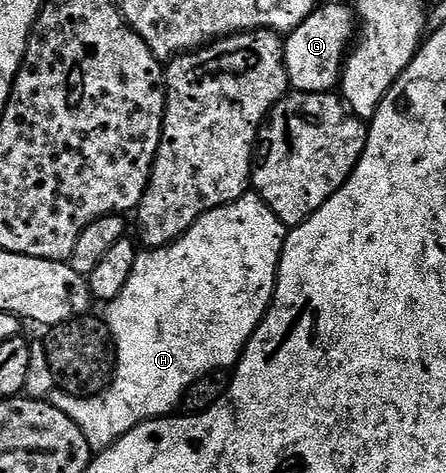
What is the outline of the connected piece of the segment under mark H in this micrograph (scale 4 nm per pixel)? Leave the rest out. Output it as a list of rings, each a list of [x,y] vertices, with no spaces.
[[[248,192],[229,204],[205,212],[176,242],[170,242],[168,246],[162,246],[159,250],[146,249],[144,252],[136,253],[133,272],[129,272],[129,281],[126,282],[125,288],[121,288],[121,296],[117,296],[105,306],[105,310],[107,310],[105,321],[107,329],[111,331],[111,341],[115,348],[115,376],[111,379],[111,385],[96,398],[74,398],[72,394],[66,394],[65,391],[56,389],[49,399],[51,405],[56,406],[61,412],[65,412],[65,416],[69,416],[69,420],[73,420],[73,424],[77,424],[77,428],[81,428],[81,436],[85,436],[91,451],[108,450],[118,438],[125,436],[133,428],[140,426],[142,422],[151,422],[154,418],[170,415],[174,411],[171,409],[174,406],[176,409],[182,403],[183,393],[197,380],[201,380],[201,376],[230,371],[239,363],[240,354],[246,348],[255,329],[263,323],[263,317],[271,307],[271,298],[275,294],[275,281],[279,275],[281,252],[288,233],[288,227],[284,226],[282,220],[272,212],[269,204],[265,204],[265,200],[261,200],[258,194]]]

